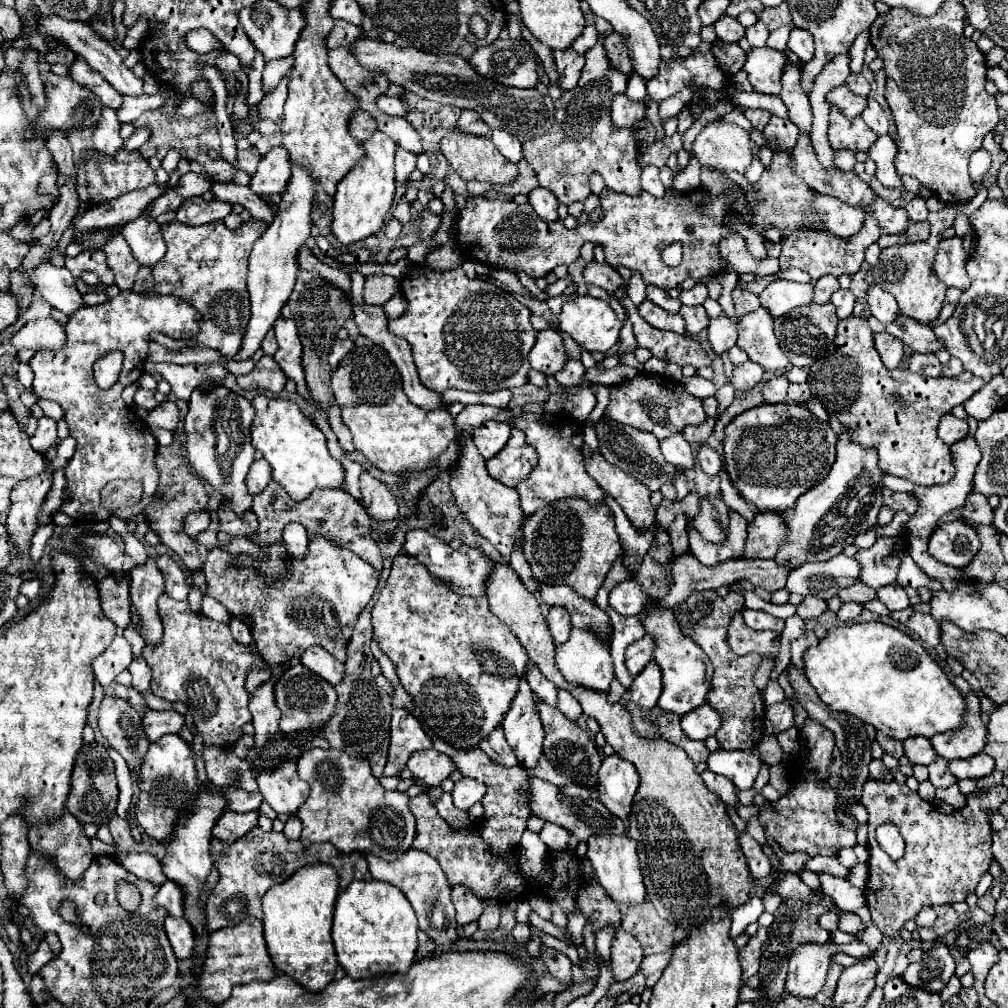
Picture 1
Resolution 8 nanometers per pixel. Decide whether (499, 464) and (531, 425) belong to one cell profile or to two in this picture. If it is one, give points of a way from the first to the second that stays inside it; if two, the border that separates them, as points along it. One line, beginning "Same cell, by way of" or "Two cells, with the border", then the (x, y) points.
Two cells, with the border (512, 425), (525, 433), (526, 441), (537, 453), (537, 465), (532, 469), (528, 477), (520, 481), (514, 488)

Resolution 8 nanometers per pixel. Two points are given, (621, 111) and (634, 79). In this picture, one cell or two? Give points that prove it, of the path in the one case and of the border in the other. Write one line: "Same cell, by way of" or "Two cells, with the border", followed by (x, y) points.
Two cells, with the border (625, 93), (629, 98), (643, 102)

